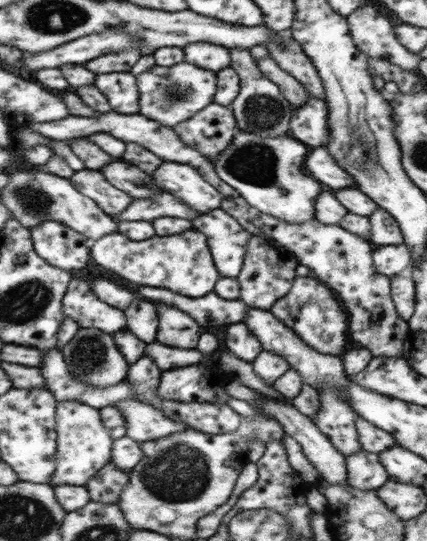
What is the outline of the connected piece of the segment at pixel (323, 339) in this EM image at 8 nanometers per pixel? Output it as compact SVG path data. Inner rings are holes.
M296 277L289 293L278 300L270 312L289 327L305 344L329 356L342 357L350 347L348 319L335 293L316 277Z

